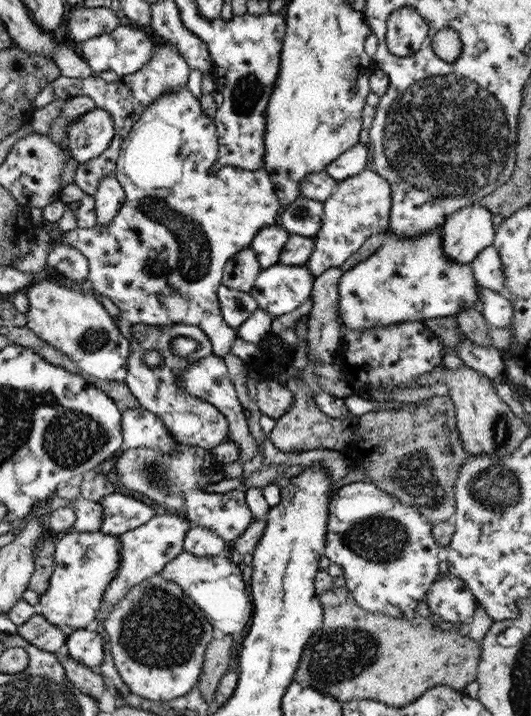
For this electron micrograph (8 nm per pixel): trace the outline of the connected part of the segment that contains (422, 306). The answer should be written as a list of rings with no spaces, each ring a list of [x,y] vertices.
[[[440,228],[422,233],[418,237],[398,237],[388,230],[384,244],[366,260],[346,271],[338,282],[338,320],[341,326],[356,331],[394,325],[406,321],[422,321],[432,317],[454,317],[462,310],[478,308],[480,305],[479,284],[474,278],[470,263],[462,264],[446,257],[442,250]]]

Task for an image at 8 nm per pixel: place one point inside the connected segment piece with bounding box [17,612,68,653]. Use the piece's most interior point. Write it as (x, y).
(39, 631)

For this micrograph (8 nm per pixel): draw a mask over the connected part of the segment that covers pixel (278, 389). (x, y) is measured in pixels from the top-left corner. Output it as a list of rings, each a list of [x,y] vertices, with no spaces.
[[[275,380],[259,381],[255,398],[262,416],[278,421],[292,406],[293,393]]]

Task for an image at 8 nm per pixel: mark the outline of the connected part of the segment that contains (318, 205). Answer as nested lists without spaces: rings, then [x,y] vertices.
[[[300,195],[284,208],[280,222],[288,233],[315,237],[322,226],[322,214],[323,202]]]

